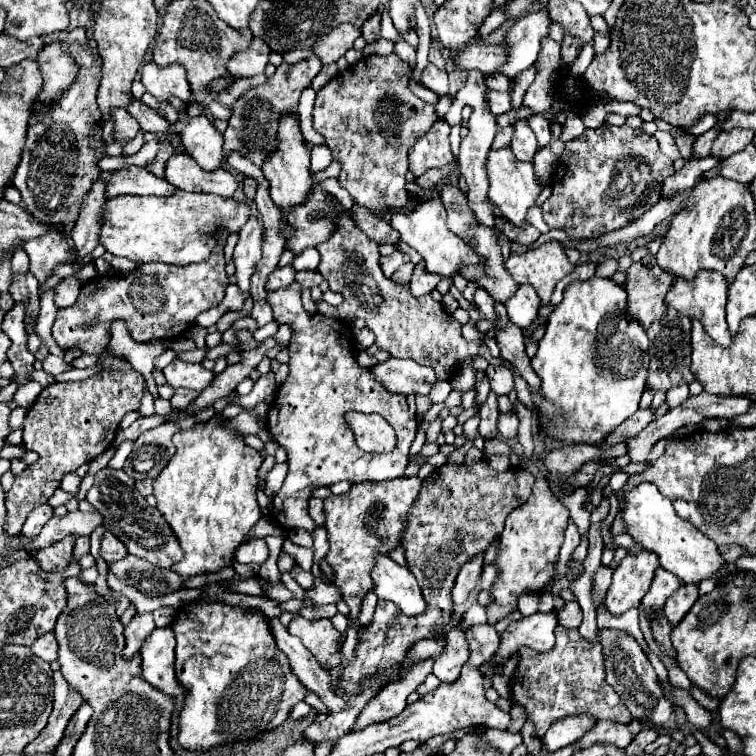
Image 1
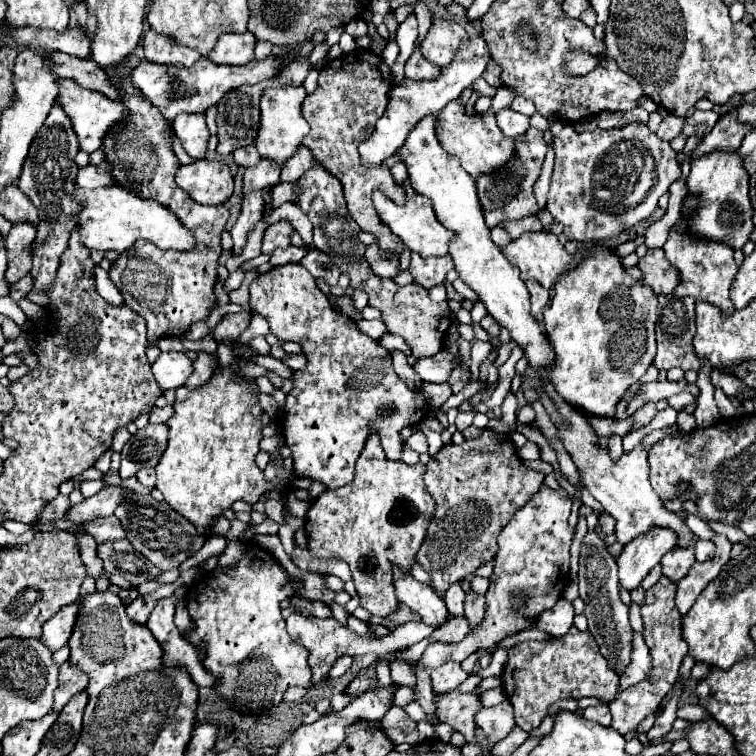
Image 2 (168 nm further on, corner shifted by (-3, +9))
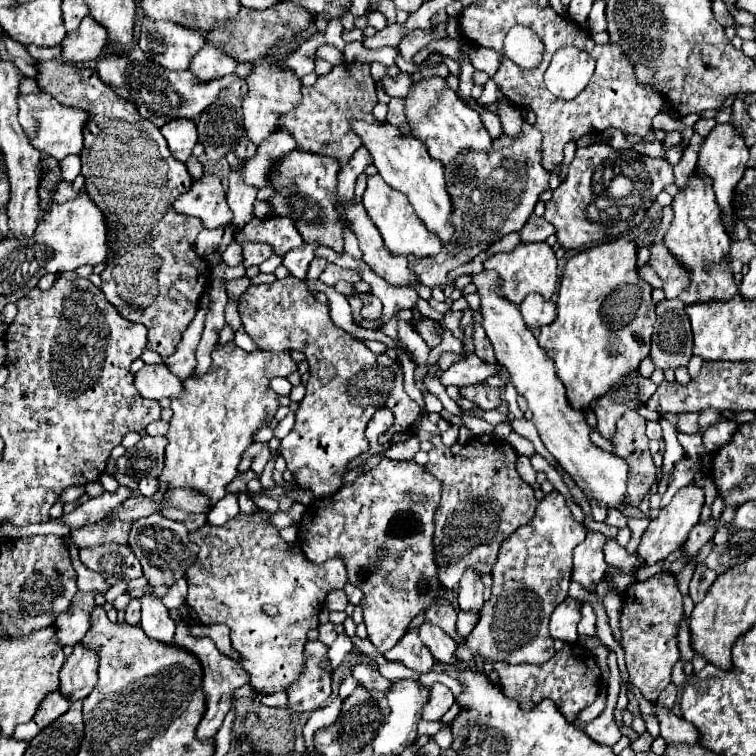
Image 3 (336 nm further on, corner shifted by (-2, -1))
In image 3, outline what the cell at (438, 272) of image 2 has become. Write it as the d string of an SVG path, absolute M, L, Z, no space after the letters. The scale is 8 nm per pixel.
M524 122L518 136L502 134L502 138L494 138L490 152L466 150L466 154L458 154L458 162L444 166L446 190L454 198L454 214L450 216L450 222L454 222L454 238L434 258L412 258L414 272L424 286L434 288L444 284L450 270L470 262L502 236L522 230L550 180L540 164L540 144L540 130Z

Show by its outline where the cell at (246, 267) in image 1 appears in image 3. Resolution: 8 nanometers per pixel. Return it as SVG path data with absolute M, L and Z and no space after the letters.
M240 160L240 166L228 174L228 194L226 202L230 210L234 212L234 228L244 226L252 218L252 204L256 200L256 186L248 186L242 178L244 162Z

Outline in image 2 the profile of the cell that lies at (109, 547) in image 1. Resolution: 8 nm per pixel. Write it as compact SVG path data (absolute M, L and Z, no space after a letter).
M107 516L107 518L99 518L99 520L93 520L93 522L87 522L85 528L87 528L87 532L89 532L99 544L125 538L123 526L121 526L121 522L119 522L115 516Z

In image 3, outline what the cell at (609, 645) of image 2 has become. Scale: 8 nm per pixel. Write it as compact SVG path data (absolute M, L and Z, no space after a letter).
M588 532L586 540L574 548L574 572L572 580L594 592L594 584L604 578L608 564L604 562L604 542L600 532Z

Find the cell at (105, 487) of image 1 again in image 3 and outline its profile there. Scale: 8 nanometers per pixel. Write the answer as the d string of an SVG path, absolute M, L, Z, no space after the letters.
M154 514L152 518L134 520L130 530L130 548L142 564L142 572L148 576L152 586L172 586L176 580L184 578L186 568L196 560L198 546L188 540L188 530L184 524Z

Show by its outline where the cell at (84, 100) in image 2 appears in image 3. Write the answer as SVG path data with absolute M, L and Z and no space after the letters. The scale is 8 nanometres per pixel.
M22 78L20 96L18 96L18 120L30 144L44 154L52 154L52 158L62 160L70 154L80 154L82 150L82 128L86 122L86 112L76 108L66 108L58 104L50 94L44 94L38 86L34 86L34 78Z

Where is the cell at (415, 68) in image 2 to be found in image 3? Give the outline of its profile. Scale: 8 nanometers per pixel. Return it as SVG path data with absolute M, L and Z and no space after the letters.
M400 72L398 76L384 76L382 80L380 80L380 86L382 86L382 90L388 94L388 96L404 96L404 94L408 94L408 90L410 90L410 86L412 86L412 80L410 80L410 76L408 74L404 74L404 72Z

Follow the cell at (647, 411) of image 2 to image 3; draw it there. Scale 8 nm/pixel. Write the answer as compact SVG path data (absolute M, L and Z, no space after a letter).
M628 410L616 424L612 442L612 454L626 460L630 466L626 504L640 506L656 478L656 466L648 448L646 420L636 412Z

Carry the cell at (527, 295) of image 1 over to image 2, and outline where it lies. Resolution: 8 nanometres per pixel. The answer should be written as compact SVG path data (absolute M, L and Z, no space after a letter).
M527 280L525 284L527 284L529 294L531 294L531 314L537 316L543 310L543 306L547 306L549 292L539 282L535 282L535 280Z

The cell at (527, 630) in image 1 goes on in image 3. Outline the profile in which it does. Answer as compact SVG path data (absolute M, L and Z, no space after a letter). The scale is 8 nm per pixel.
M566 598L552 614L552 622L550 622L550 634L554 640L562 640L562 642L576 642L578 634L576 634L576 626L582 618L582 600L574 600L574 598Z

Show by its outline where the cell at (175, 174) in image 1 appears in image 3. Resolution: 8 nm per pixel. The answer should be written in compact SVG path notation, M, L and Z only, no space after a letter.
M210 174L196 180L190 192L182 194L174 202L174 208L182 214L198 216L202 226L208 230L226 226L230 222L230 208L226 204L224 186L216 176Z

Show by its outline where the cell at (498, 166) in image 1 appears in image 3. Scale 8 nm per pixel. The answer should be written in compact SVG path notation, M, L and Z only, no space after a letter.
M438 76L416 80L410 88L410 94L404 98L404 112L408 118L408 126L414 126L414 136L424 142L430 156L434 160L440 160L442 164L452 162L452 158L462 148L472 150L490 150L492 138L488 136L484 124L480 122L480 116L476 110L466 106L454 90L446 90L446 82Z

